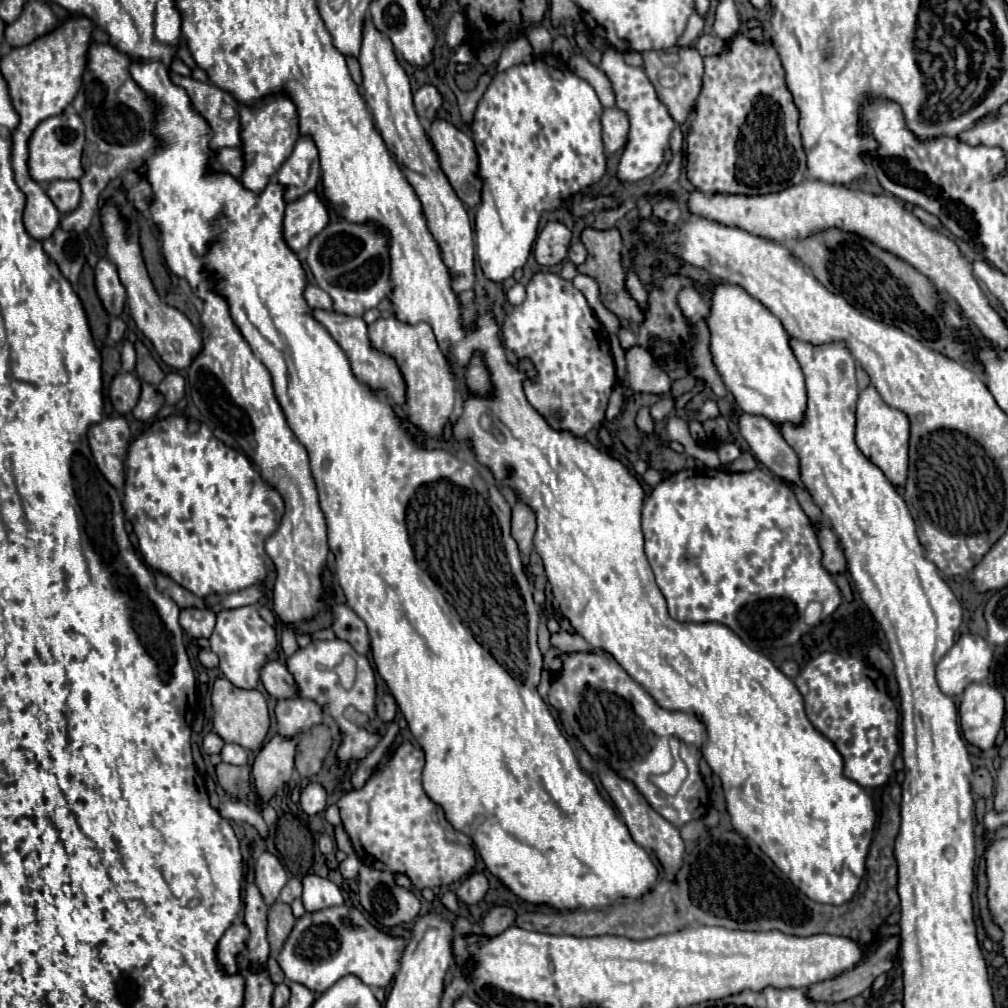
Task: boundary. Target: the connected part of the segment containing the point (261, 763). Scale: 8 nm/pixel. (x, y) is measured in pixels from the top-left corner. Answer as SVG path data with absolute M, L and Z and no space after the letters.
M275 735L257 755L253 763L253 781L257 787L259 803L269 801L277 789L291 779L293 757L297 739L283 739Z

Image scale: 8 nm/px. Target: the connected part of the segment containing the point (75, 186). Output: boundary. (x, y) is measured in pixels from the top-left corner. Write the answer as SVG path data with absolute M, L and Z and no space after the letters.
M53 181L47 189L47 195L61 213L71 213L81 203L79 181Z

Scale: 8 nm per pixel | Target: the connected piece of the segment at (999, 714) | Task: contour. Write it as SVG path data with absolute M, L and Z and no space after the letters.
M973 683L961 695L959 717L965 739L979 749L989 749L1003 725L1005 699L987 683Z

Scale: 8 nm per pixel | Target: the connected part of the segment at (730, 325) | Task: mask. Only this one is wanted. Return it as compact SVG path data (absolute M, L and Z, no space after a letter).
M717 285L711 297L711 313L709 313L709 329L711 329L711 353L719 375L723 377L727 389L735 395L735 401L741 411L757 417L769 419L775 427L785 423L797 427L805 421L807 409L807 389L805 379L799 367L799 361L791 349L789 335L783 329L781 321L767 311L759 301L749 297L737 285Z

